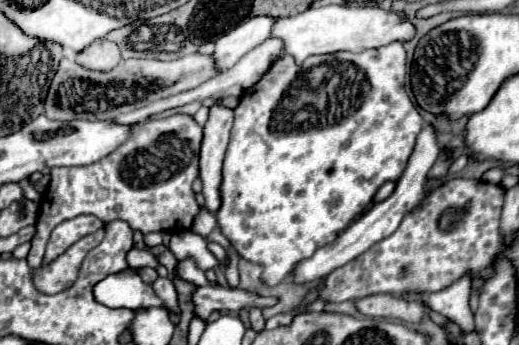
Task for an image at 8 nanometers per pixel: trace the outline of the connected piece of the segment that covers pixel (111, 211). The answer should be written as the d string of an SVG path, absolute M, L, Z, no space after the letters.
M188 115L146 119L136 125L122 147L102 161L84 167L54 167L50 171L52 179L48 191L40 203L40 217L36 221L28 263L38 267L54 227L78 215L96 215L104 223L122 219L132 231L142 231L144 235L190 229L200 213L192 191L192 181L198 177L200 141L202 127Z

